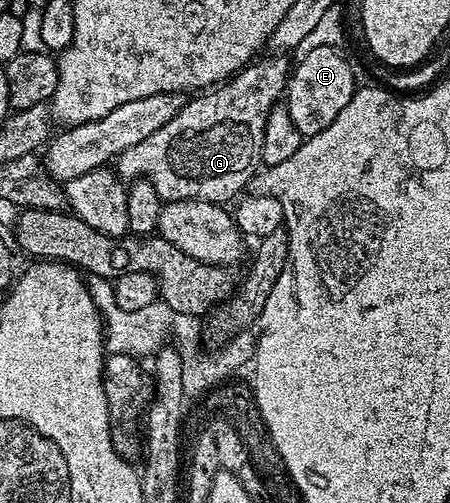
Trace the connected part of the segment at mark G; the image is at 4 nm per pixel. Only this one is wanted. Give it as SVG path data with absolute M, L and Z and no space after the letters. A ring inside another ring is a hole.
M262 57L244 70L237 71L232 78L220 83L216 88L190 97L185 107L174 118L167 120L167 124L163 124L163 128L159 128L155 136L147 136L143 144L127 148L127 152L115 159L117 173L125 180L145 178L155 188L155 192L159 192L162 203L198 198L225 204L228 203L228 198L236 199L246 189L245 182L247 186L258 169L267 116L274 106L282 101L291 77L291 62L285 59L288 57L269 57L273 58Z

